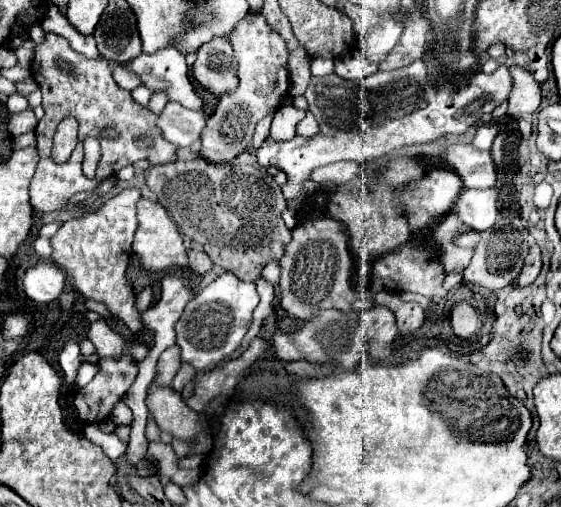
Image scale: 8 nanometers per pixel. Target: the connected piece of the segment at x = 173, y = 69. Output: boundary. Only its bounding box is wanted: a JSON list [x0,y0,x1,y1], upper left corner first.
[131,47,203,109]

